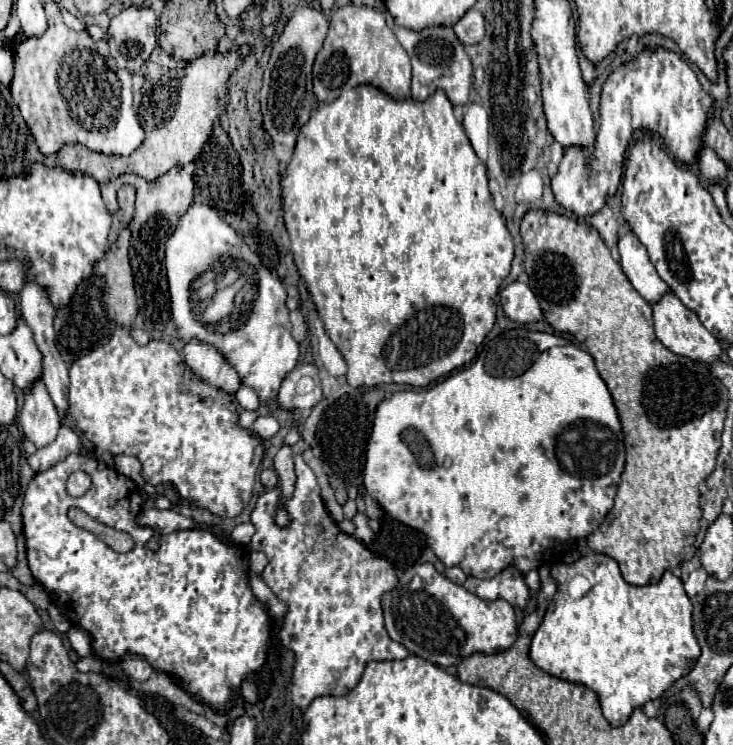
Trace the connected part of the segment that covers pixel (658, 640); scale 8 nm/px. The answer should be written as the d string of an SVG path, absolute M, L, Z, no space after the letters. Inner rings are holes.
M593 552L575 564L553 566L551 576L559 588L545 612L541 626L533 636L531 660L551 676L583 684L597 692L603 716L611 726L625 724L635 708L641 708L647 700L659 698L677 678L685 676L693 662L699 658L701 648L693 634L691 622L693 604L683 590L683 582L671 572L665 572L659 584L633 586L625 582L617 562L611 556ZM575 574L583 574L591 580L591 590L581 600L573 600L567 594L567 584Z

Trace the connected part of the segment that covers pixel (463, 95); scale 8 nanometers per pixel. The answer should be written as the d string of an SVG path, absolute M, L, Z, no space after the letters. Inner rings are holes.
M447 26L437 28L425 28L425 30L407 30L407 28L393 28L399 44L405 48L405 52L411 58L413 66L413 80L411 80L411 96L417 102L427 100L437 88L445 90L447 98L453 106L465 104L471 92L471 80L473 80L473 66L471 60L463 48L463 44L457 40L455 32Z

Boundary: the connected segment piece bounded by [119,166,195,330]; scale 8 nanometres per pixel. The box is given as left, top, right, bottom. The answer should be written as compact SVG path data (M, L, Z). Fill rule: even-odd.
M175 166L161 178L149 182L135 174L125 174L119 182L131 182L137 188L137 202L135 202L135 216L131 220L133 240L131 240L131 266L135 274L135 288L139 296L139 310L145 318L145 326L149 330L165 330L171 320L171 306L169 306L169 288L165 276L165 262L163 262L163 246L167 238L175 232L179 218L187 212L189 204L193 204L195 196L195 182L193 175L185 174L183 168Z

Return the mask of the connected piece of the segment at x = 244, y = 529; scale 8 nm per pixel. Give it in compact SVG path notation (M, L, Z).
M239 524L239 526L235 526L235 530L231 532L231 538L237 542L237 544L247 544L249 540L251 540L251 536L255 534L255 528L253 528L253 524Z

